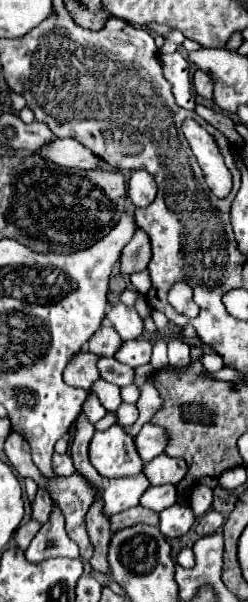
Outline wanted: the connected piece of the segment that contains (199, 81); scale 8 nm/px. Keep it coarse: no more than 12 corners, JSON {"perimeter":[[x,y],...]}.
{"perimeter":[[196,70],[192,84],[194,92],[212,100],[214,80],[208,72]]}

